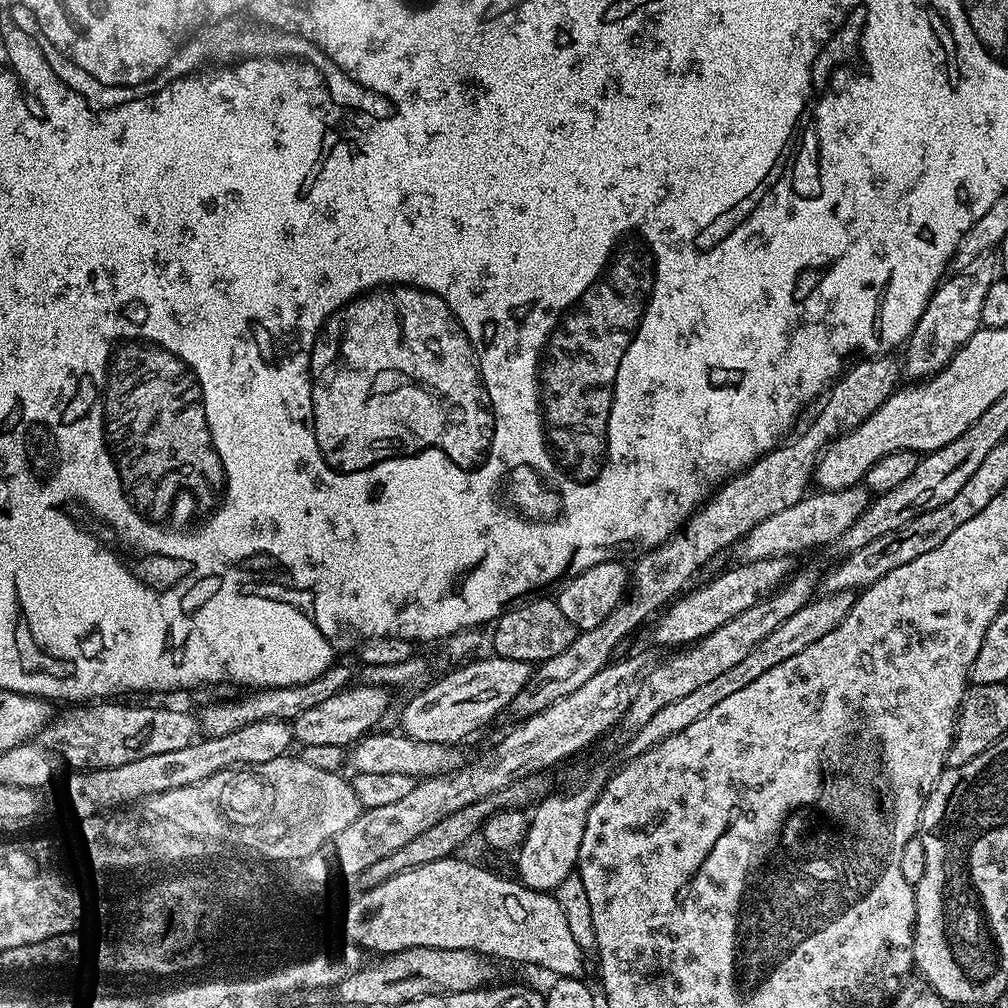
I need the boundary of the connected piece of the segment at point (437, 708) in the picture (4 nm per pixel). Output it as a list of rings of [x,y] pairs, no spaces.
[[[488,654],[485,660],[477,658],[470,664],[445,671],[441,680],[422,689],[405,706],[400,714],[399,727],[405,736],[418,742],[460,746],[467,736],[486,727],[503,708],[504,711],[511,709],[514,698],[518,698],[518,694],[531,680],[533,671],[531,664],[495,654]]]

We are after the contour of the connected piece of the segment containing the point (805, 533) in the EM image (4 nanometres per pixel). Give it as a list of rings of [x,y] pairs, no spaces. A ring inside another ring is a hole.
[[[863,486],[833,492],[814,492],[805,494],[801,500],[794,502],[794,506],[786,506],[786,510],[770,514],[766,522],[758,522],[758,526],[754,526],[754,530],[750,530],[744,539],[739,541],[738,549],[740,548],[741,554],[744,555],[741,557],[745,561],[761,560],[771,556],[795,557],[796,552],[802,551],[803,548],[820,548],[823,544],[830,543],[833,545],[867,510],[870,503],[870,493]]]

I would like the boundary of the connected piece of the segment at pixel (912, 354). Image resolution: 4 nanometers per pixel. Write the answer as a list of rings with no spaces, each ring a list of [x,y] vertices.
[[[989,254],[974,258],[974,262],[966,265],[961,272],[952,272],[940,281],[903,349],[902,372],[905,377],[919,382],[944,369],[956,351],[982,327],[982,302],[990,291],[990,282],[997,278],[998,260],[995,255]]]

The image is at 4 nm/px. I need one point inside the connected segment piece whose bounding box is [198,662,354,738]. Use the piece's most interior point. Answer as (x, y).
(289, 703)

